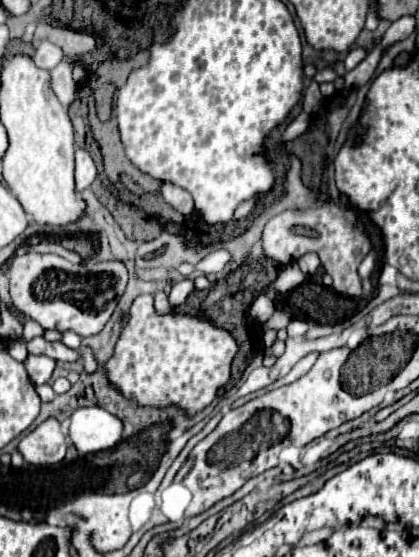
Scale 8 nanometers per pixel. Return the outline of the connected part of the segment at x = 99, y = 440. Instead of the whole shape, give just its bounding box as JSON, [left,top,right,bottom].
[68,407,122,453]

